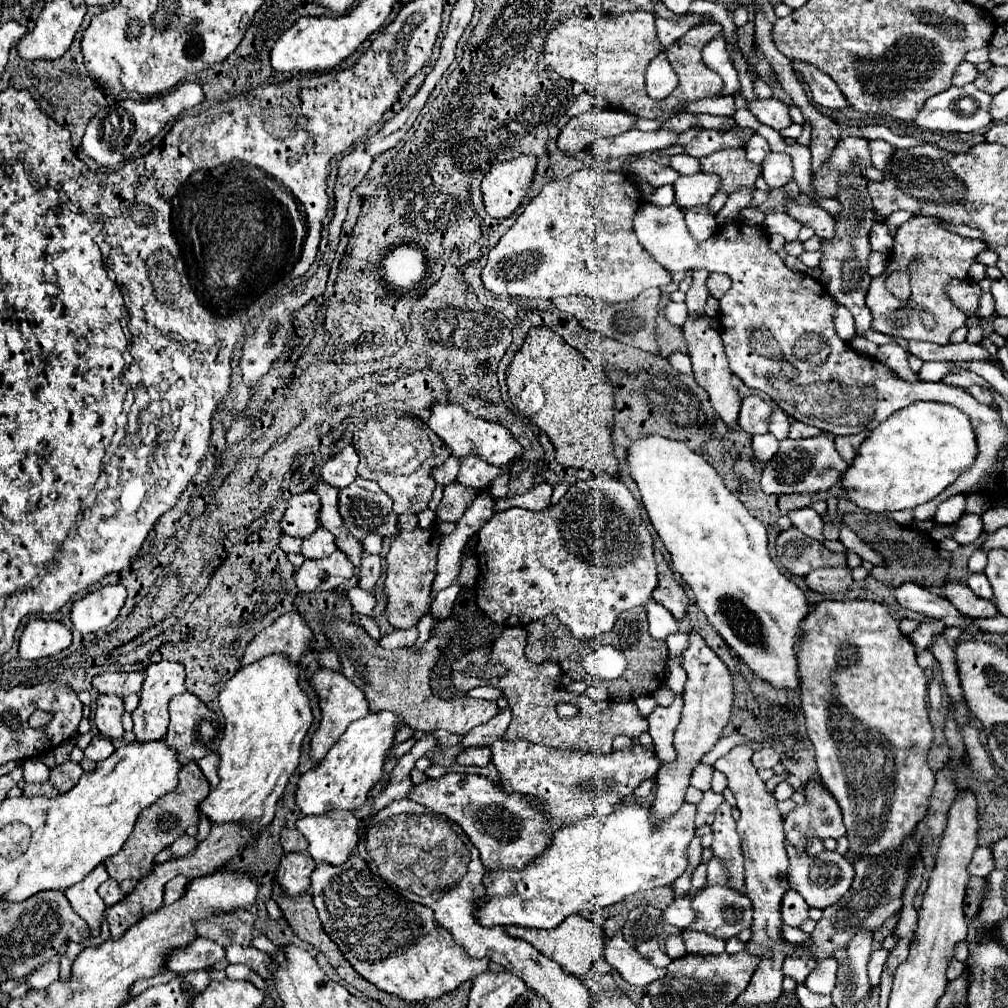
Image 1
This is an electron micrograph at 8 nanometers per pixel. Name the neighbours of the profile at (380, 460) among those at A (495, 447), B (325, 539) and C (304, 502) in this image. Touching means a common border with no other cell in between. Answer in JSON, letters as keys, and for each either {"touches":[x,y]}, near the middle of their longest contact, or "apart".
{"A":{"touches":[438,436]},"B":"apart","C":"apart"}

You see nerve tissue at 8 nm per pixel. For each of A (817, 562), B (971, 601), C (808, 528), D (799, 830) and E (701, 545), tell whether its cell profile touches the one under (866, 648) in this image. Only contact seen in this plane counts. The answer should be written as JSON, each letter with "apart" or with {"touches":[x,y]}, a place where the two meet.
{"A":"apart","B":"apart","C":"apart","D":{"touches":[837,803]},"E":{"touches":[794,648]}}

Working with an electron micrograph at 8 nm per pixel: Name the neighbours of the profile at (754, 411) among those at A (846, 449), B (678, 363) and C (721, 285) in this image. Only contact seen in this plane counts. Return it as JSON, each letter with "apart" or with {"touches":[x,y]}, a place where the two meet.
{"A":"apart","B":"apart","C":"apart"}

